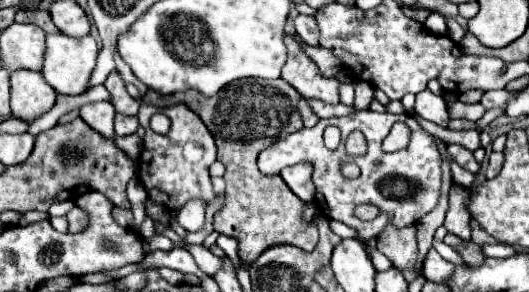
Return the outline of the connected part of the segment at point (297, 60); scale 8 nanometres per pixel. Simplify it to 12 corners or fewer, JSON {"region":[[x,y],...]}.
{"region":[[293,34],[281,72],[307,100],[339,104],[339,82],[319,74]]}

